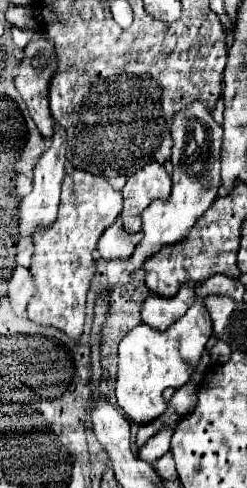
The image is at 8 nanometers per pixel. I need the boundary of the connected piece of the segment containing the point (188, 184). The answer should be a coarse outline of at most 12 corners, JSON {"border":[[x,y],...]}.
{"border":[[203,102],[173,118],[173,190],[143,212],[135,274],[189,236],[221,188],[223,130]]}

